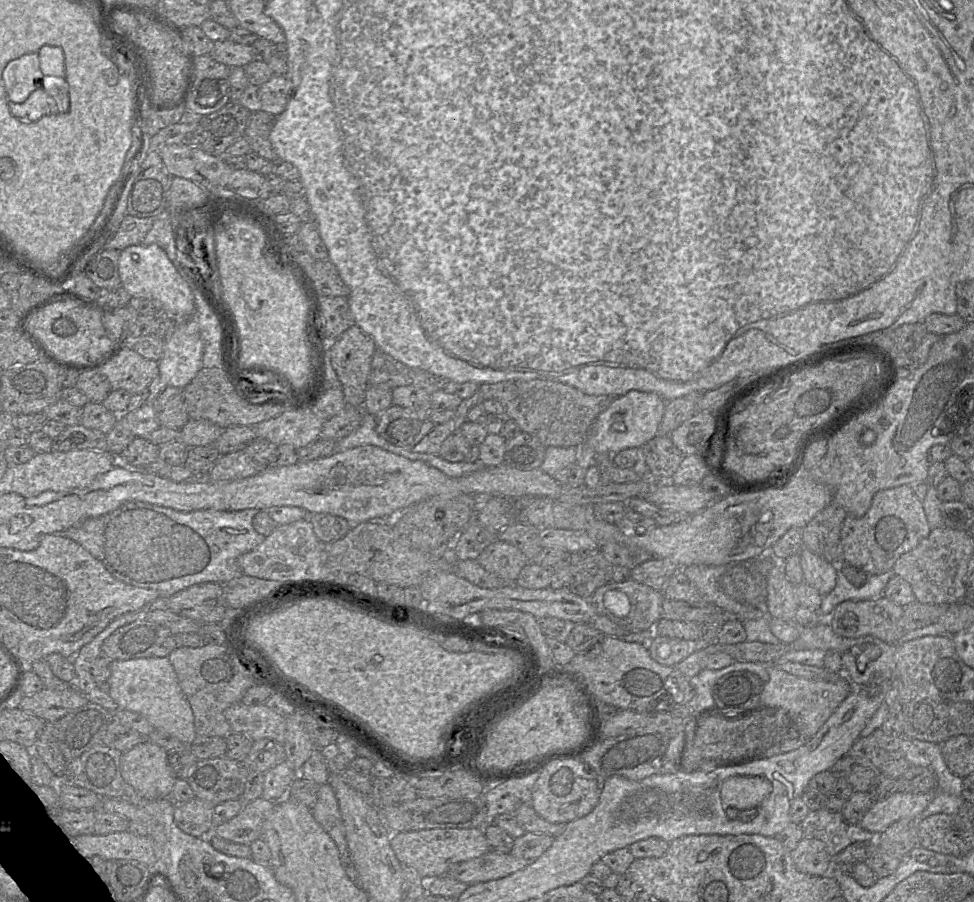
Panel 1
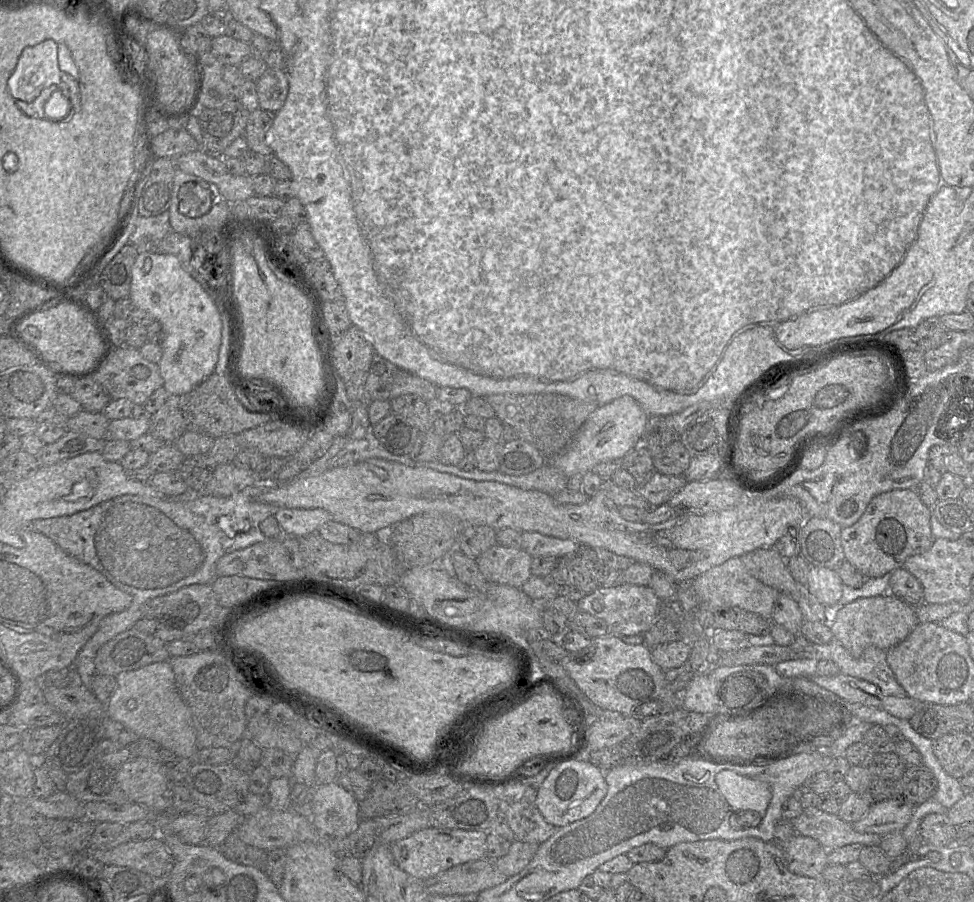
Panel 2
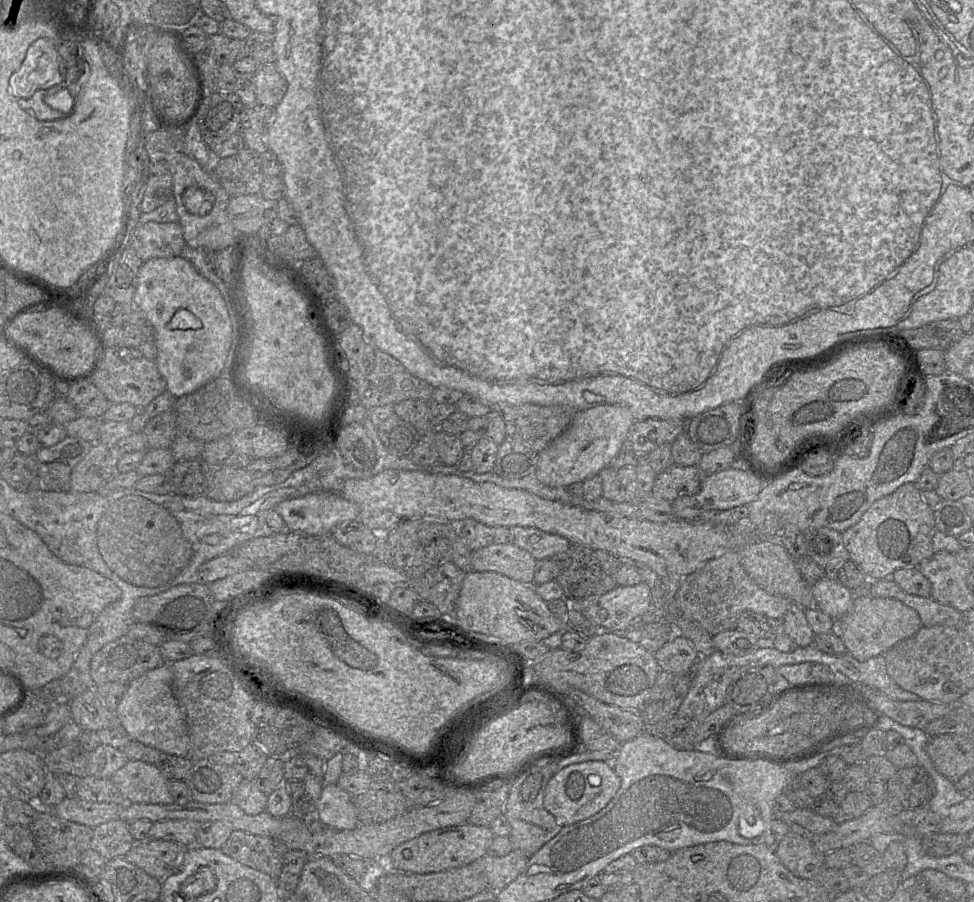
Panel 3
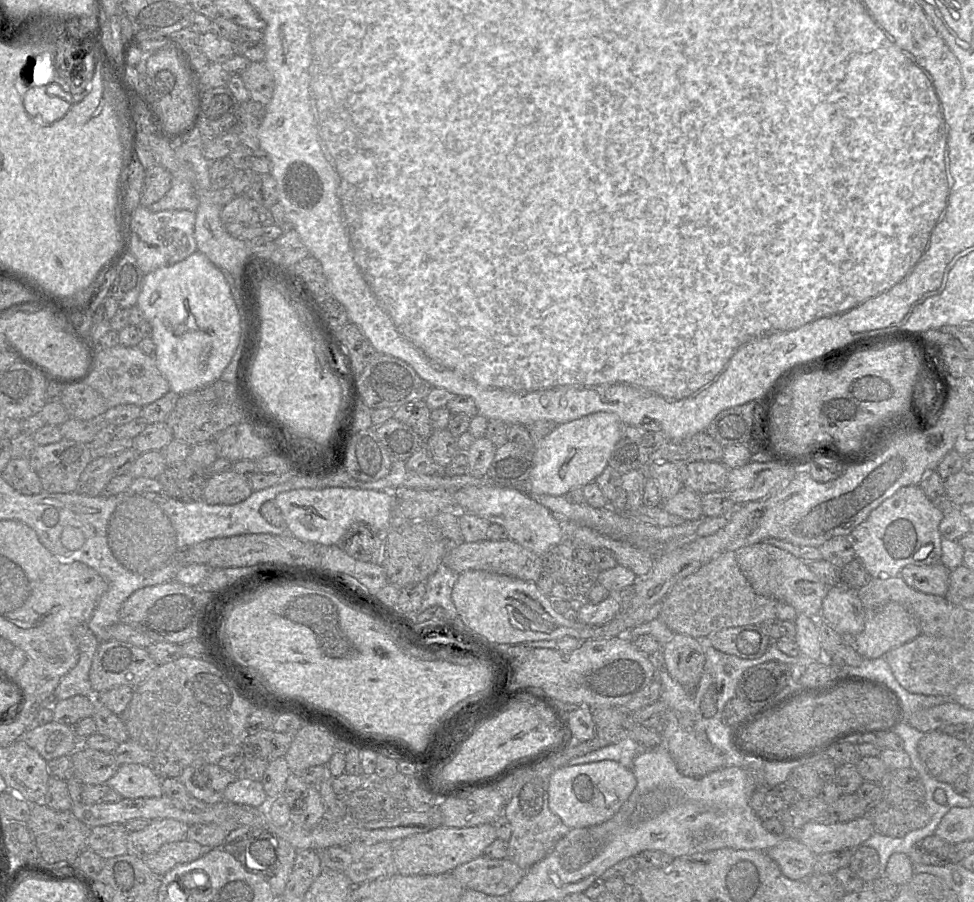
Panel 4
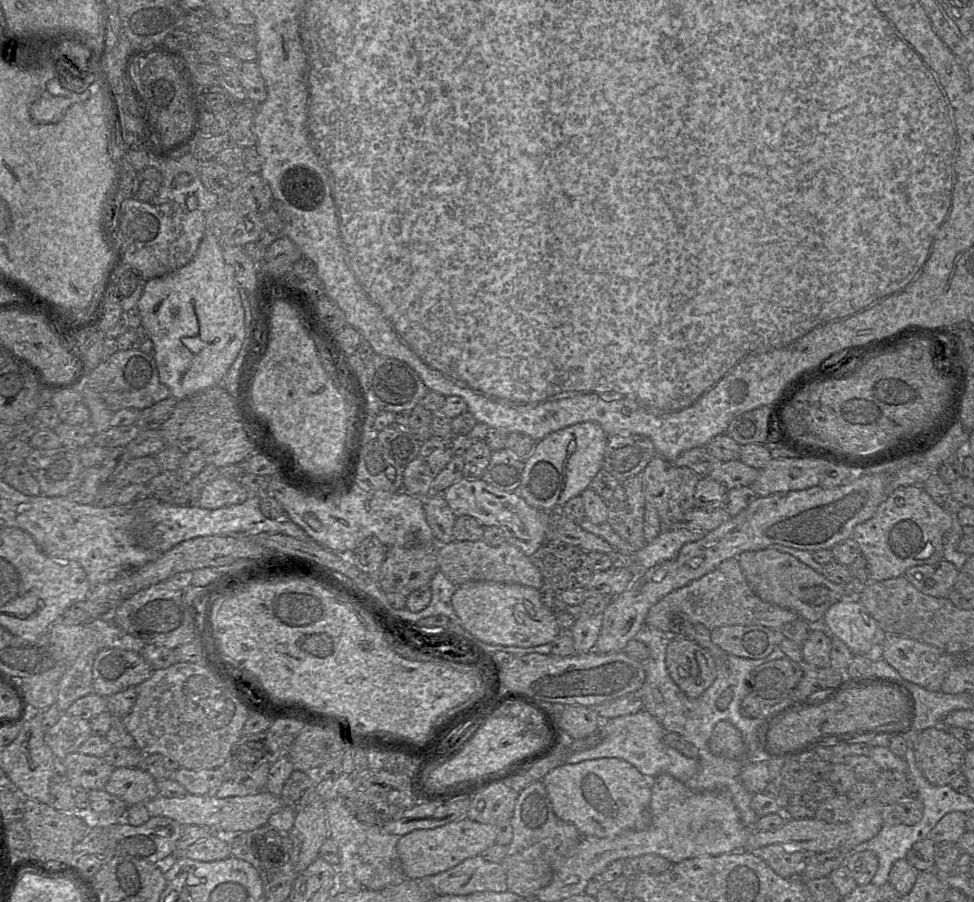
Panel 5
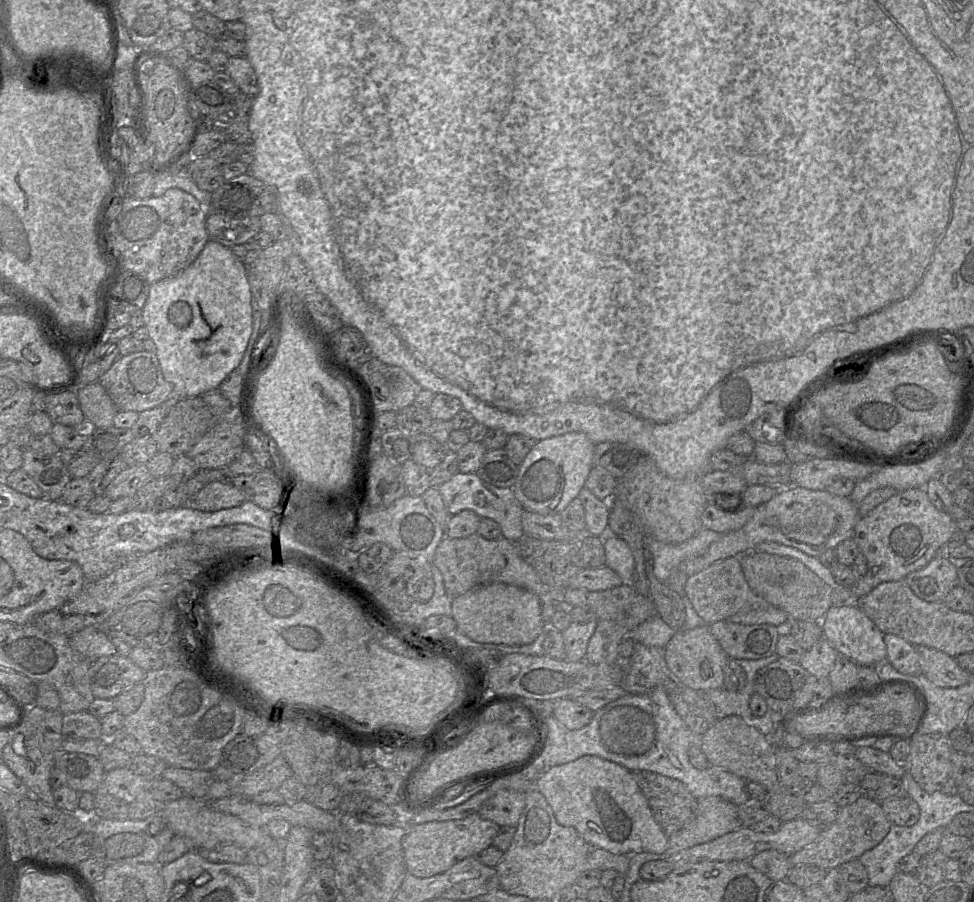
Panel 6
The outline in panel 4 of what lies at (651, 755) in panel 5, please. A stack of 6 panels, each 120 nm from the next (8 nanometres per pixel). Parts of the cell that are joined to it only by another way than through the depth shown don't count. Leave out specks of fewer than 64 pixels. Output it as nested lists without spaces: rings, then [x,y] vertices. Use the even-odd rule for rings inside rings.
[[[625,738],[624,740],[621,740],[618,743],[610,744],[600,749],[597,749],[595,751],[589,752],[585,755],[575,757],[571,759],[566,765],[577,765],[577,764],[590,763],[590,762],[597,762],[602,760],[614,760],[622,764],[626,768],[632,770],[635,757],[639,755],[643,750],[650,750],[650,749],[643,748],[641,745],[639,745],[631,738]]]

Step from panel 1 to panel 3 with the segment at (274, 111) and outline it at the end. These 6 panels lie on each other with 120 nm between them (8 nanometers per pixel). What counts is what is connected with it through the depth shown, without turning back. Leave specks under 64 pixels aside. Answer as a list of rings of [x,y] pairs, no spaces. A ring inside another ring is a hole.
[[[275,64],[259,65],[252,77],[258,105],[275,108],[286,92],[286,81]]]

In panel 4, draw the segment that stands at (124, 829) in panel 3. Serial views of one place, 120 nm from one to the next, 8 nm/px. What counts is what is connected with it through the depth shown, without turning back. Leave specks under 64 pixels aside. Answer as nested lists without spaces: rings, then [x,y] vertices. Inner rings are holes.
[[[110,824],[92,828],[87,840],[87,849],[104,860],[127,853],[128,830],[125,825]]]

